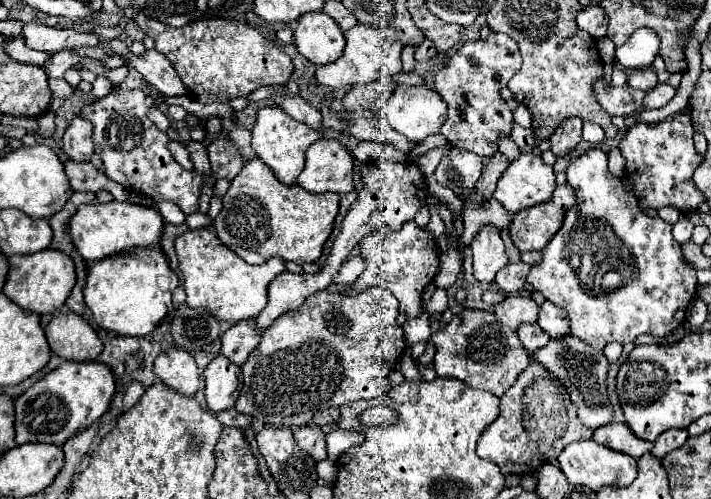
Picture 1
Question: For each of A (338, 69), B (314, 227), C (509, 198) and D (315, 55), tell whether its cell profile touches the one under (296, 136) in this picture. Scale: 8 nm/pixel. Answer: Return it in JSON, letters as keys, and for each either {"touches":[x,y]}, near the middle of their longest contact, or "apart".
{"A":"apart","B":{"touches":[274,173]},"C":"apart","D":"apart"}

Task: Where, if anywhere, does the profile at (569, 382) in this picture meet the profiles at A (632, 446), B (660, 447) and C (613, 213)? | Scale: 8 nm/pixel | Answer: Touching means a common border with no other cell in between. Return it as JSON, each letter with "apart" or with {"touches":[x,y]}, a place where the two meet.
{"A":{"touches":[603,425]},"B":"apart","C":{"touches":[585,341]}}

